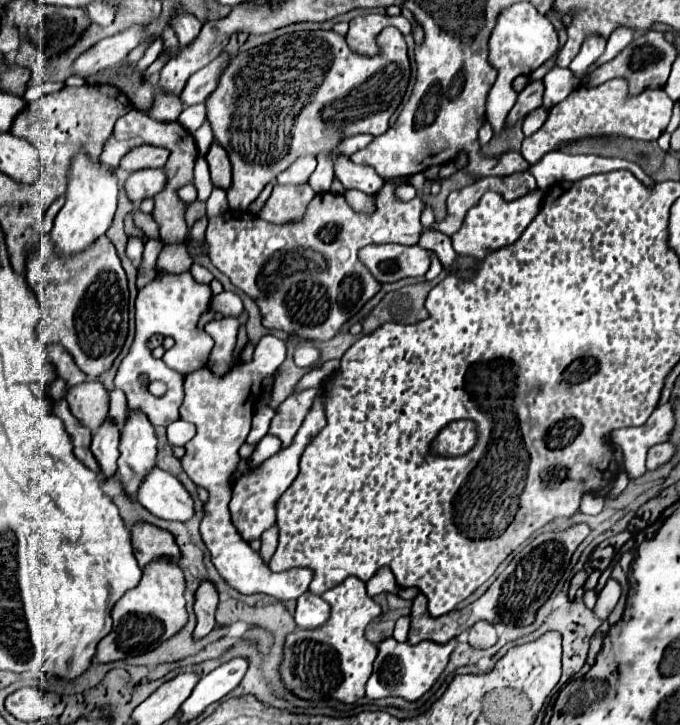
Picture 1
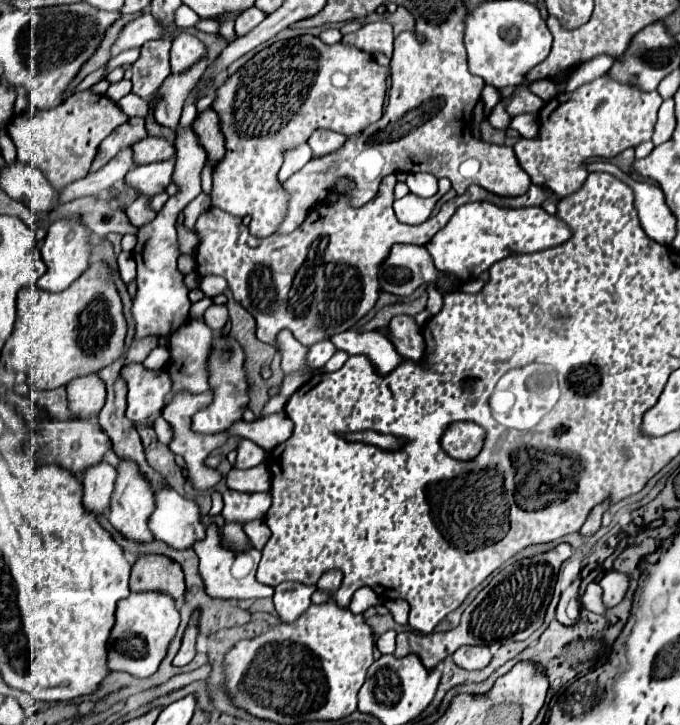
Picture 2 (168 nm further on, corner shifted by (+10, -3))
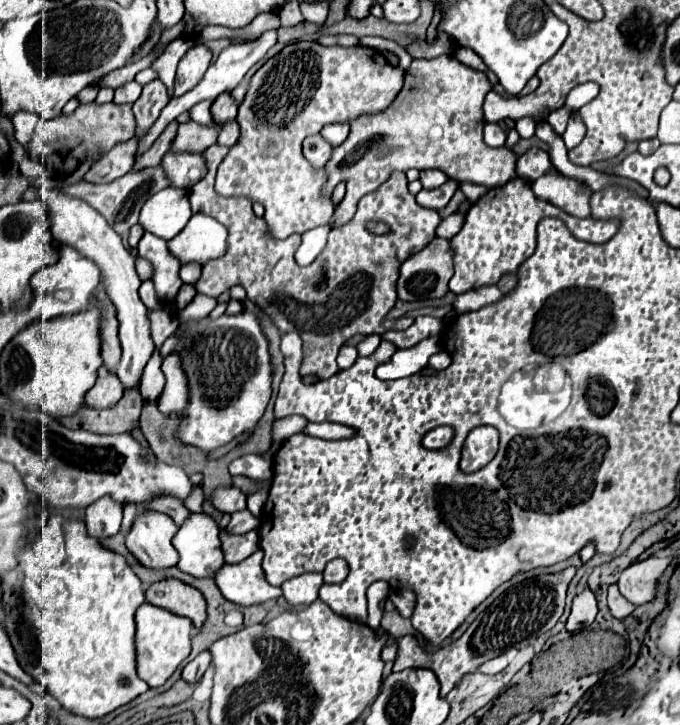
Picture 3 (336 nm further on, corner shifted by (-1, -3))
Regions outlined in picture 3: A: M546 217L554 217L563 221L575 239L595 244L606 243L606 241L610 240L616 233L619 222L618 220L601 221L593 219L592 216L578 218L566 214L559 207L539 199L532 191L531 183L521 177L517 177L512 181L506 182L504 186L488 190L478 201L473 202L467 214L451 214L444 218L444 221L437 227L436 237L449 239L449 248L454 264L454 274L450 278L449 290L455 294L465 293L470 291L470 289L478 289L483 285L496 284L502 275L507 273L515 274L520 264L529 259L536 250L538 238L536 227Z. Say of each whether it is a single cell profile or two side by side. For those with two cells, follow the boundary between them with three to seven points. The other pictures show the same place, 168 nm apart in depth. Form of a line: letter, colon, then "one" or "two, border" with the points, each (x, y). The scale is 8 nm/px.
A: two, border (465, 214), (461, 227), (449, 240)

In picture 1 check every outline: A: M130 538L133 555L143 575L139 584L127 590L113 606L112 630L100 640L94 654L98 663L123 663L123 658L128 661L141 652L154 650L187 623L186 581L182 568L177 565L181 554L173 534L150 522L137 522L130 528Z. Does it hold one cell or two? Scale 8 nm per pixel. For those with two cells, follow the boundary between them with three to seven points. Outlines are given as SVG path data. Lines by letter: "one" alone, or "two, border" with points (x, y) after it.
A: two, border (176, 562), (160, 556), (142, 569)

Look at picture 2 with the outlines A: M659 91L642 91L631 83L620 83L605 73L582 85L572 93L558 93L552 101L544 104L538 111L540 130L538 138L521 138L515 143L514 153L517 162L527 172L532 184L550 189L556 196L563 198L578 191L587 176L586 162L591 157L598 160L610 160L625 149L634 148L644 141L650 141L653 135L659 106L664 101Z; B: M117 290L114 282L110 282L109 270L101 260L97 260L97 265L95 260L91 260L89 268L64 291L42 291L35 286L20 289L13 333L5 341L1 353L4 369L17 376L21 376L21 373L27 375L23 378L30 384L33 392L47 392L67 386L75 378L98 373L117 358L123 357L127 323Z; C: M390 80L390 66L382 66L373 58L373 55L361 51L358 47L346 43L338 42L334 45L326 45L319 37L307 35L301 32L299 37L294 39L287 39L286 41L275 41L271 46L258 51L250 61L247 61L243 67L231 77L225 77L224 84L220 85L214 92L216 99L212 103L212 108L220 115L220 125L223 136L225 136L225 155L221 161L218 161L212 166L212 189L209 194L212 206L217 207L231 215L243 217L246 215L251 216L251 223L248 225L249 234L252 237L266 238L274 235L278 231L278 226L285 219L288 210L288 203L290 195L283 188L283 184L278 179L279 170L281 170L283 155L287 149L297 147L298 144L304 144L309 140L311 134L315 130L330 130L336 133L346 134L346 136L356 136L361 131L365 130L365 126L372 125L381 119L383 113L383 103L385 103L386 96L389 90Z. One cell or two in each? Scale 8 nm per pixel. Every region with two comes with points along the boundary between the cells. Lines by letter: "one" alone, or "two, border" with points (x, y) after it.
A: one
B: one
C: one

